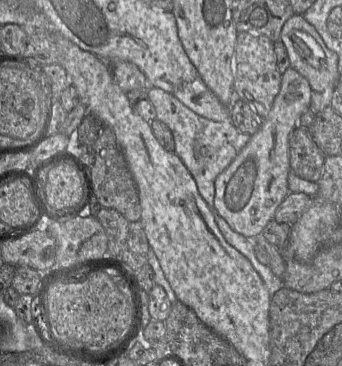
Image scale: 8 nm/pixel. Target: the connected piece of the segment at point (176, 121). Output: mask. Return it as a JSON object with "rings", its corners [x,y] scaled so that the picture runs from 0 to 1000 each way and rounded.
{"rings":[[[436,238],[430,270],[453,292],[456,325],[482,336],[500,355],[512,385],[512,418],[567,486],[585,533],[640,587],[626,563],[632,484],[681,440],[734,369],[693,352],[678,336],[675,317],[649,333],[591,320],[471,240]]]}

